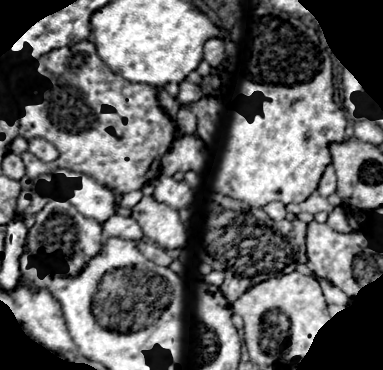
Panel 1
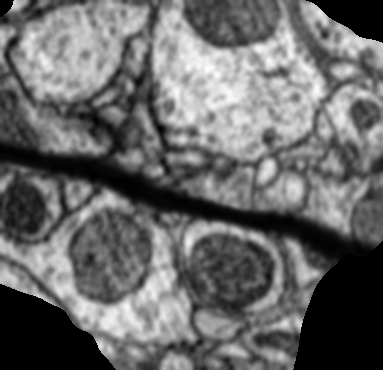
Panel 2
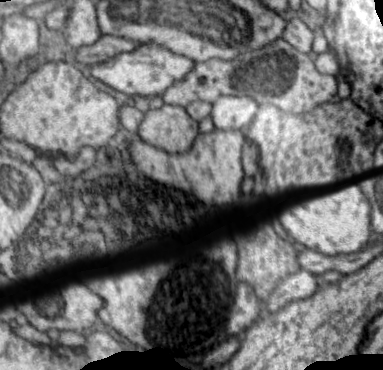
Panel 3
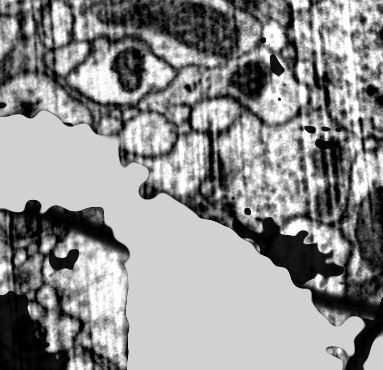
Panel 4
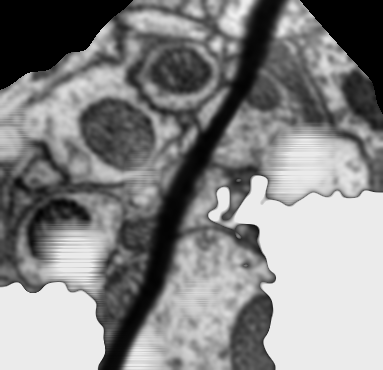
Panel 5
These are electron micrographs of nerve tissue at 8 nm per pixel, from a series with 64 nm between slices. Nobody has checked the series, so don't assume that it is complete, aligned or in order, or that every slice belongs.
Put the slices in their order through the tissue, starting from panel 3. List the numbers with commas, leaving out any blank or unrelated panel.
3, 4, 5, 1, 2

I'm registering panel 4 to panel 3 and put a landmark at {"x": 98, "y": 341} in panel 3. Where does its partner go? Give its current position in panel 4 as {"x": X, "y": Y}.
{"x": 80, "y": 365}

